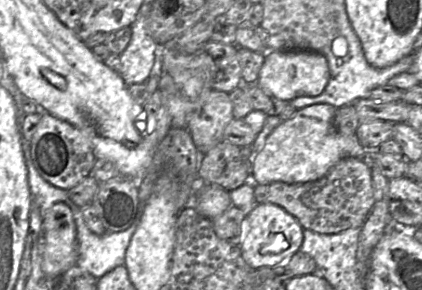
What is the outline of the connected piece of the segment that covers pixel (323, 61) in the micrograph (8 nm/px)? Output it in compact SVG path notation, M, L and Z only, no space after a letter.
M266 51L256 84L275 97L289 102L298 97L320 95L330 79L327 59L314 51Z

